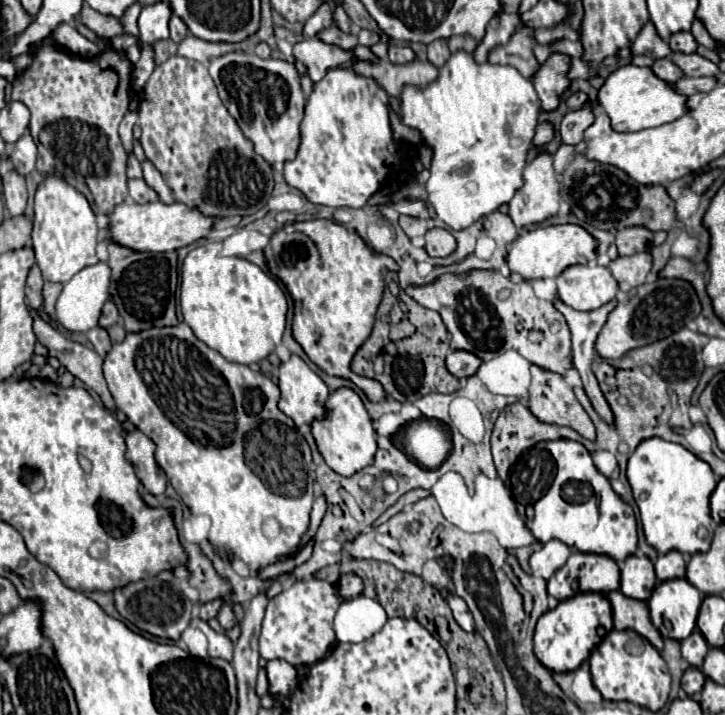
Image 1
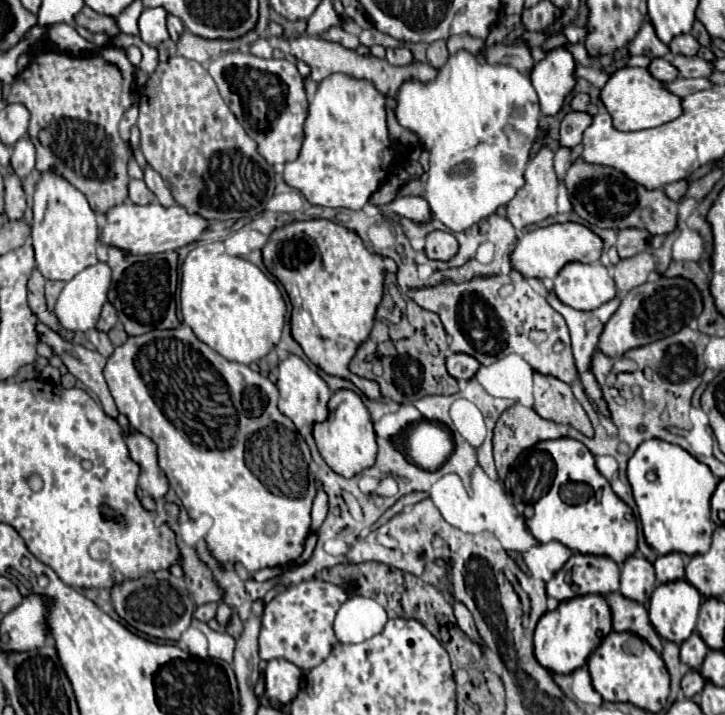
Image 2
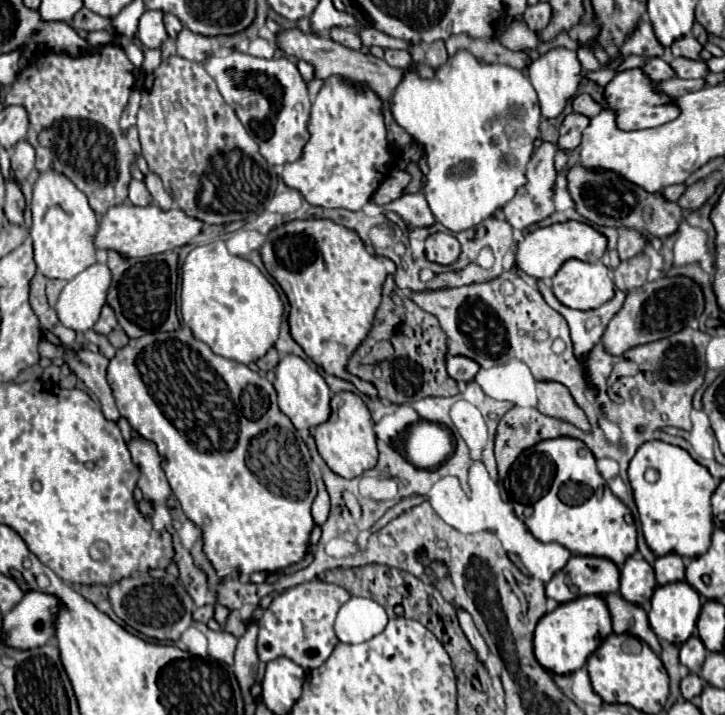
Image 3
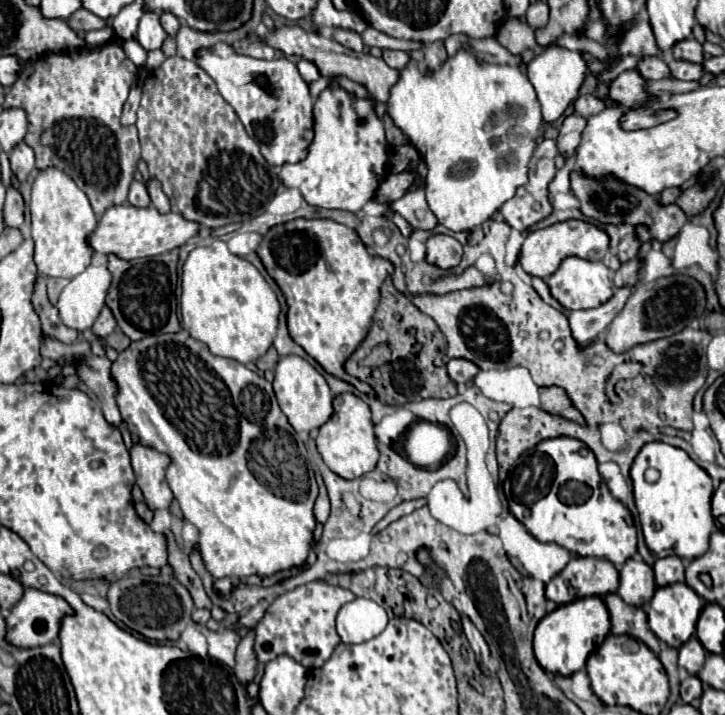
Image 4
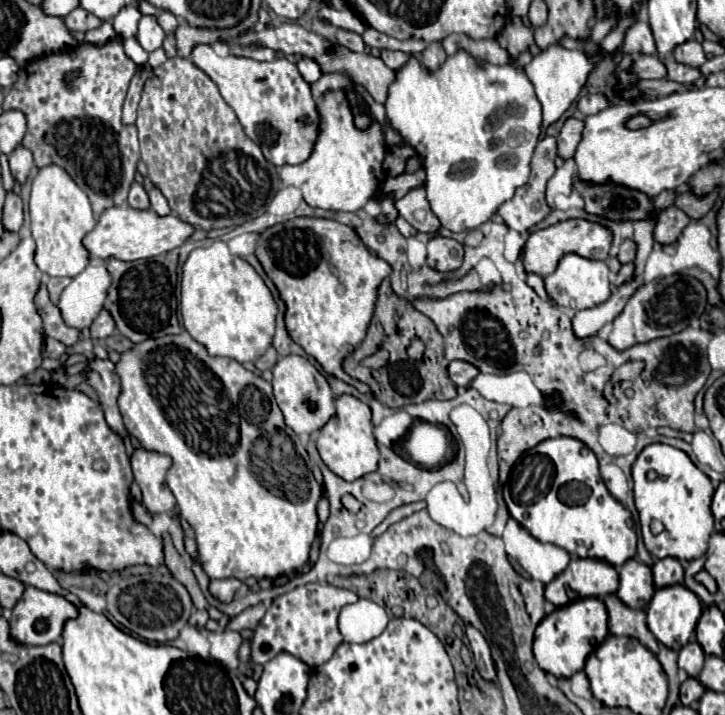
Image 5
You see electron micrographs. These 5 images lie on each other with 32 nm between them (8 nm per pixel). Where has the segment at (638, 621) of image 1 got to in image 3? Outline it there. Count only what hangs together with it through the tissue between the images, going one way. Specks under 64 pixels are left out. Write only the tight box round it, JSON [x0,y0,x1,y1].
[606,592,660,654]

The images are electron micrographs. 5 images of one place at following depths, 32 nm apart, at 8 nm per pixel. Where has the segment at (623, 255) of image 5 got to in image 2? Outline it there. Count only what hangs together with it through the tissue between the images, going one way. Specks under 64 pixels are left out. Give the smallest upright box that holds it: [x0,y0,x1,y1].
[616,228,652,258]

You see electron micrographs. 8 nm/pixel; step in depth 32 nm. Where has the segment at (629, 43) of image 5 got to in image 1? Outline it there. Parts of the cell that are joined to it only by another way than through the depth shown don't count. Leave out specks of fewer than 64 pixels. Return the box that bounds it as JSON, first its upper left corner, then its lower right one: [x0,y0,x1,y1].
[632,22,672,58]

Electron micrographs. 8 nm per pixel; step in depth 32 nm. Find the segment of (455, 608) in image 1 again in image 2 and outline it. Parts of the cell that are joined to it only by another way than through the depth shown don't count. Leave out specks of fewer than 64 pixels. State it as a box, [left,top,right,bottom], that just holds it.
[452,600,480,642]

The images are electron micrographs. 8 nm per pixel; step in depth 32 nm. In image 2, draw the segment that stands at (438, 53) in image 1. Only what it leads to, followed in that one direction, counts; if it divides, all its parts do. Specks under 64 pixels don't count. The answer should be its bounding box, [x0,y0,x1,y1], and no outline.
[428,40,448,68]

